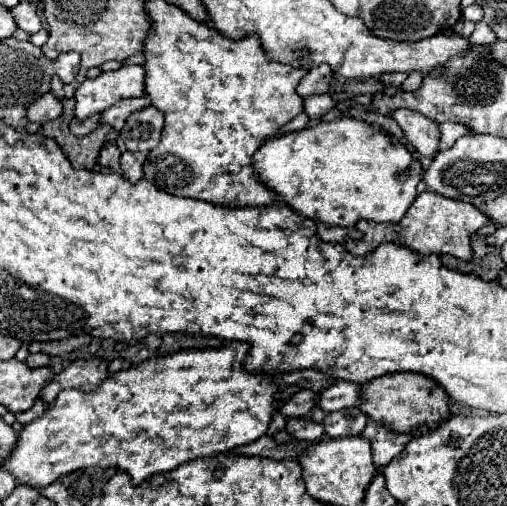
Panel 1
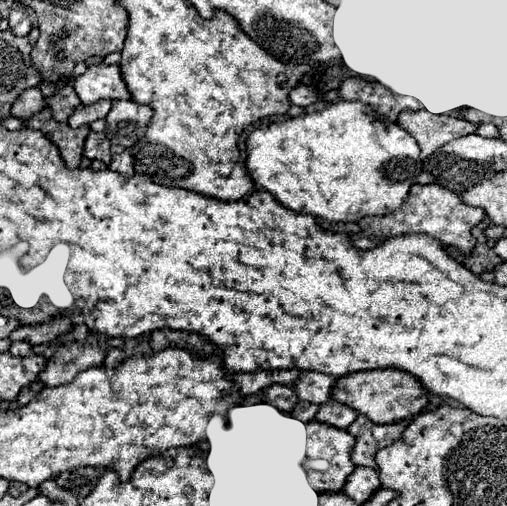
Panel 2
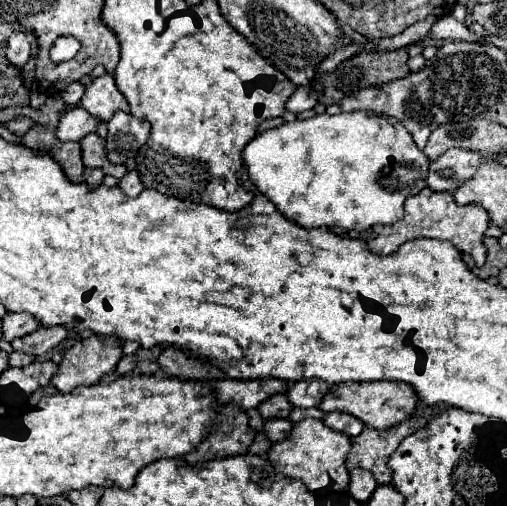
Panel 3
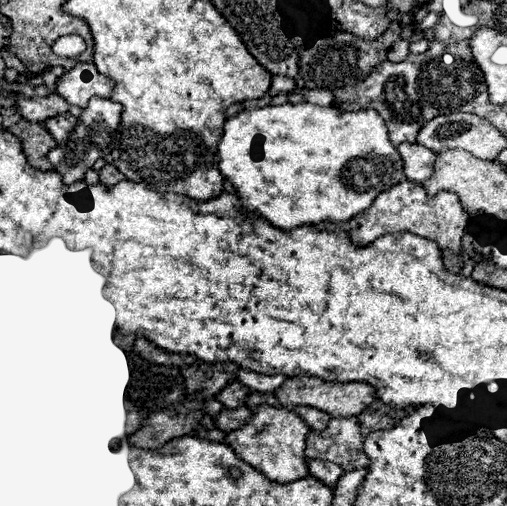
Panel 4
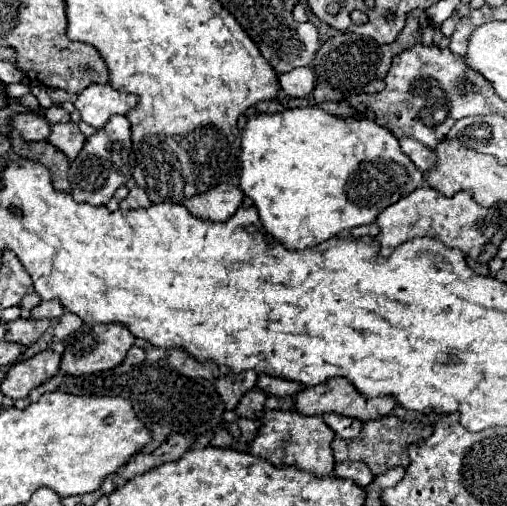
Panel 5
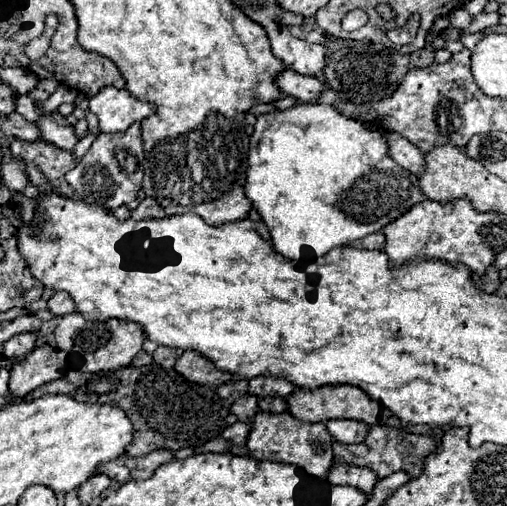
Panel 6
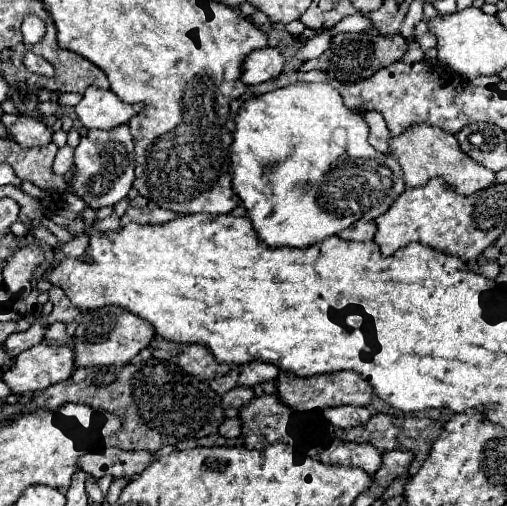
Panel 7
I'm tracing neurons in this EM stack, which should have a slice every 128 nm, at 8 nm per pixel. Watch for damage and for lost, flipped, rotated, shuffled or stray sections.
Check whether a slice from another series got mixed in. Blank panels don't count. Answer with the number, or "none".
none

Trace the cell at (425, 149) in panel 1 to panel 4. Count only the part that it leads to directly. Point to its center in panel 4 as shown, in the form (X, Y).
(459, 131)

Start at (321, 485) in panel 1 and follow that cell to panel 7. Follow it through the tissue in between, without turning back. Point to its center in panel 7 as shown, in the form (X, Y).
(265, 421)

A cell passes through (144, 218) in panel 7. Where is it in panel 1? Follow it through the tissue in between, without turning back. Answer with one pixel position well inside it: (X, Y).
(133, 164)

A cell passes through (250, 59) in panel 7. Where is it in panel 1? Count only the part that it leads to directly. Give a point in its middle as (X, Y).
(316, 107)

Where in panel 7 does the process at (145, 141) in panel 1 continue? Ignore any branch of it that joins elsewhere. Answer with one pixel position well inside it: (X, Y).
(104, 159)

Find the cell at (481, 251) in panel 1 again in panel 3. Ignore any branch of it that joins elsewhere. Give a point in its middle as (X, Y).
(497, 258)

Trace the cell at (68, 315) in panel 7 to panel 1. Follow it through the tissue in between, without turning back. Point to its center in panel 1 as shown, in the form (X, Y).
(0, 348)

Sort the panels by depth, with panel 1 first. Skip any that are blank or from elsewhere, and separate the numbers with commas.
1, 2, 3, 4, 5, 6, 7

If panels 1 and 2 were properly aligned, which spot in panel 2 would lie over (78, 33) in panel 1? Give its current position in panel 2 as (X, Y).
(73, 23)

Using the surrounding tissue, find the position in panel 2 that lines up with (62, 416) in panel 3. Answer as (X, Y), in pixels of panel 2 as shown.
(54, 406)

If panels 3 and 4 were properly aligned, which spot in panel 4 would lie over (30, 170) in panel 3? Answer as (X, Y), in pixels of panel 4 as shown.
(10, 150)

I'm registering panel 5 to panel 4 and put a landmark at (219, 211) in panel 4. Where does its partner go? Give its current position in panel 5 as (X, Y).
(242, 223)

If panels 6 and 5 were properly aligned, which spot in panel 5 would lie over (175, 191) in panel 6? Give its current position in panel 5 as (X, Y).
(165, 187)

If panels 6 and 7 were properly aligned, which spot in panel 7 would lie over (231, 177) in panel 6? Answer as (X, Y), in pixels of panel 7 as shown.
(221, 171)

